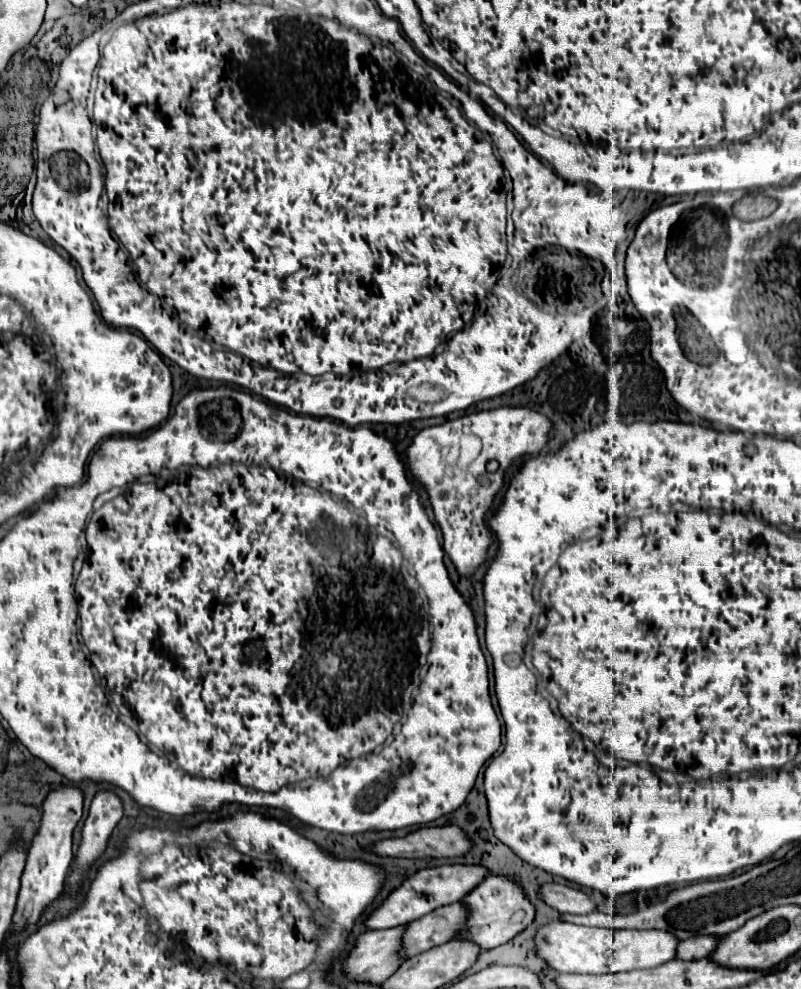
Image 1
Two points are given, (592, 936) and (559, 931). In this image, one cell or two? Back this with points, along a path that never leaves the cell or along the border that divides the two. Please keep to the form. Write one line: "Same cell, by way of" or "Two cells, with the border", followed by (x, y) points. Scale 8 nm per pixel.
Same cell, by way of (576, 934)

